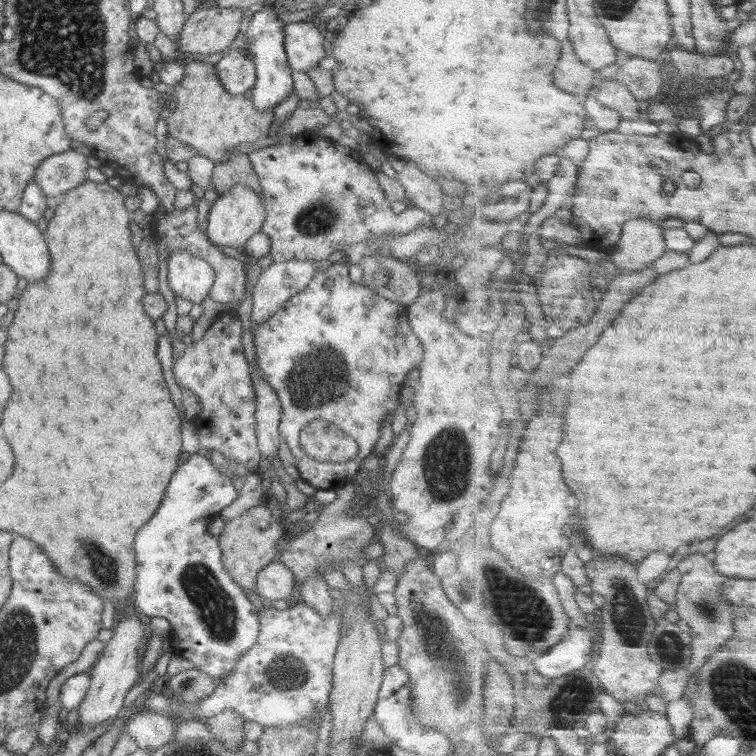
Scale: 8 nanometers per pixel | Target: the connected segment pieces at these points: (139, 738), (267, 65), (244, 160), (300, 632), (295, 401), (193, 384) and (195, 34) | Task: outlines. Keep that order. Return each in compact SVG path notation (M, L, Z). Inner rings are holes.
M144 710L143 713L134 714L124 724L122 736L128 735L136 741L136 745L147 750L158 750L170 742L174 742L174 736L178 734L178 721L168 716L157 713L150 713Z
M264 5L264 8L260 11L253 13L250 18L250 24L246 28L246 48L247 53L251 57L251 61L255 66L255 85L252 88L252 102L254 103L255 109L259 111L274 109L278 103L281 103L289 94L294 90L294 81L292 79L291 72L293 71L288 64L287 54L284 46L284 23L278 19L277 13L281 11L281 7L278 5Z
M234 154L227 161L214 165L210 183L219 193L230 190L234 185L245 184L260 196L264 194L257 174L247 154Z
M293 600L287 609L277 610L274 607L270 609L264 609L263 612L259 612L259 635L257 636L256 642L247 650L241 657L237 660L235 667L224 677L224 680L220 680L220 684L216 685L211 695L206 698L200 699L198 706L192 707L192 710L186 710L184 712L184 718L188 718L188 715L198 715L198 717L211 717L224 710L234 710L236 714L240 714L246 722L254 722L256 724L262 725L264 728L278 729L279 727L286 727L292 724L300 724L300 722L306 722L310 730L316 730L318 732L319 728L316 728L316 724L322 720L318 716L324 714L324 708L328 704L328 696L330 696L330 688L332 688L332 672L333 672L333 660L335 657L336 649L338 648L339 638L341 637L341 626L345 621L343 615L339 613L329 614L323 617L319 612L316 612L315 608L307 605L306 603L298 600Z
M341 260L318 271L304 291L292 296L274 316L253 328L260 371L281 402L279 436L286 440L296 458L300 483L323 489L332 497L336 497L343 485L356 476L362 461L373 454L386 416L398 407L397 398L404 378L419 369L424 356L422 343L411 329L407 308L379 296L361 282L352 281L348 275L349 267ZM327 280L333 282L330 288L324 286ZM316 419L335 424L350 435L357 442L357 455L342 463L320 461L307 455L300 446L299 437L301 430Z
M228 312L217 318L202 339L188 345L183 356L172 362L174 364L175 380L180 388L191 390L198 398L201 410L194 419L197 433L200 435L200 447L205 451L219 450L225 458L238 462L245 466L250 472L259 471L263 459L257 445L256 436L256 389L253 380L248 375L247 358L244 356L241 344L241 321L232 317Z
M205 5L188 15L177 50L190 54L216 54L234 42L240 33L243 13L235 7Z

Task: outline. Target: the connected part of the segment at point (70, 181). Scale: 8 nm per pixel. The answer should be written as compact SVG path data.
M72 148L52 154L37 166L33 181L47 197L61 199L69 190L87 180L86 170L89 165L86 158Z

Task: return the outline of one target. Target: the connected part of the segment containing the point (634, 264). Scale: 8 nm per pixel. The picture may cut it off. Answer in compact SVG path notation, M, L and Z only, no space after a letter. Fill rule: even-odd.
M632 220L624 226L622 239L610 259L622 273L650 269L669 252L666 232L661 222Z

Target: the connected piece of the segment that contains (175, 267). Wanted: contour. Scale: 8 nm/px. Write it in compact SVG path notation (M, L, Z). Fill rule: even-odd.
M186 250L172 252L167 262L167 281L176 298L201 305L209 296L215 281L212 266Z

